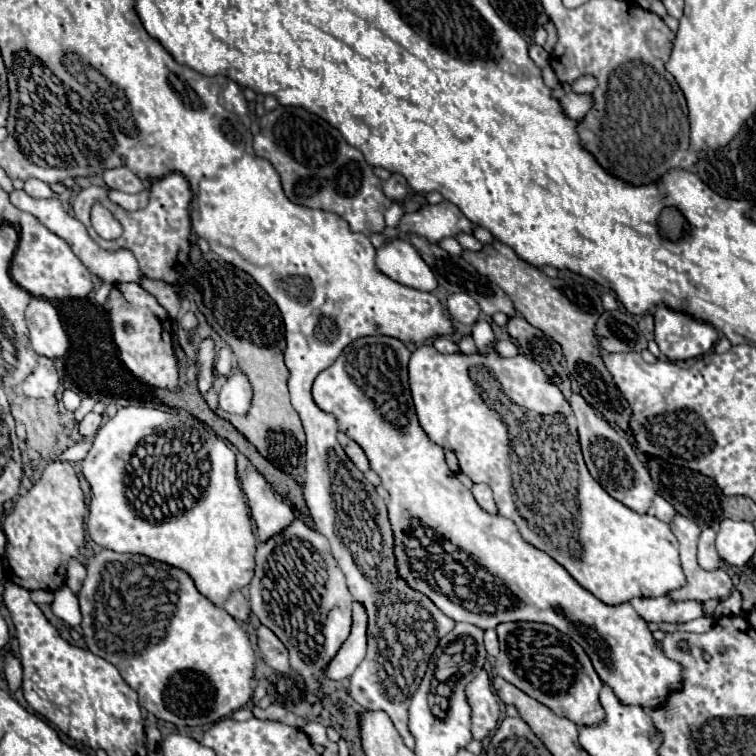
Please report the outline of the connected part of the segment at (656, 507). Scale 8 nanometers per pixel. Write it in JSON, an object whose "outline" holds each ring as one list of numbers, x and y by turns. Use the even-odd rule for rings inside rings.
{"outline":[[657,495,657,497,655,497,655,501,653,501,653,505,651,505,649,513,651,513,651,515,655,515,657,519,665,521,665,523,671,523,671,519,677,515,675,507,671,507,671,503,667,503,661,495]]}

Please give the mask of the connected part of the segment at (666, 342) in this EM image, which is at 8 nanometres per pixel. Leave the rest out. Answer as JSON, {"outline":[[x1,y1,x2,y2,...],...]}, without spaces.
{"outline":[[657,307,653,317,655,341,661,353,671,361,699,357,707,353,717,341,717,331,709,323,701,323,685,313]]}

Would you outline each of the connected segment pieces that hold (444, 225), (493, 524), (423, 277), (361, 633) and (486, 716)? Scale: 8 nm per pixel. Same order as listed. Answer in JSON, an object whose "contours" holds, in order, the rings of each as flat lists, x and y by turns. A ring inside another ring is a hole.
{"contours":[[[449,201,439,205,423,205,415,213,405,213,399,229,403,233,417,233,427,237,431,243,437,243,445,237,455,237,457,233,473,233,473,223]],[[361,337,345,347,337,361,315,377,311,389,317,407,335,415,339,431,351,437,365,451,371,469,381,477,383,487,391,493,387,509,395,533,399,575,413,589,425,593,447,617,455,621,467,621,481,629,493,629,505,621,537,621,553,625,585,649,599,679,615,693,619,703,639,705,643,709,663,707,667,697,683,687,683,667,663,653,659,643,653,639,647,621,639,617,629,603,619,607,605,605,591,595,591,591,579,587,579,583,575,583,575,579,571,579,571,575,567,575,567,571,545,551,531,547,531,543,519,535,519,529,511,519,491,515,479,507,471,491,447,467,443,449,427,439,417,421,407,383,409,355,409,349,395,337],[415,529,431,529,441,537,413,537,411,533]],[[391,239,385,247,377,249,377,267,393,281,419,291,437,291,439,287,431,267,403,239]],[[353,603,351,635,345,639,345,643,341,645,337,655,331,659,331,663,327,665,327,671,323,671,323,677,333,679,333,681,341,681,355,671,355,667,365,659,365,651,367,651,365,629,367,629,365,609,363,609,363,605]],[[479,671,475,679,467,685,467,703,471,707,473,739,483,741,497,729,499,703,491,691,491,681,485,671]]]}

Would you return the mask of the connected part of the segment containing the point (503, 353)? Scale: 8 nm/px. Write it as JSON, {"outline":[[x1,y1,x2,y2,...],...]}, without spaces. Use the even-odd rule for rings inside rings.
{"outline":[[497,341,495,351,499,357,515,357,517,355,517,347,511,341]]}

